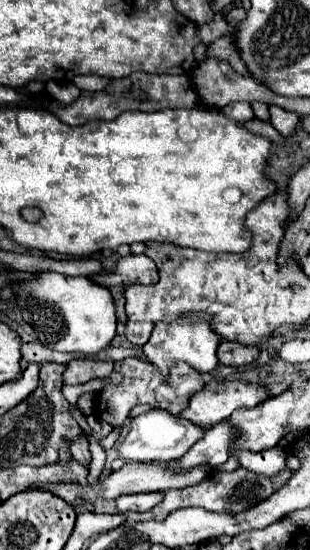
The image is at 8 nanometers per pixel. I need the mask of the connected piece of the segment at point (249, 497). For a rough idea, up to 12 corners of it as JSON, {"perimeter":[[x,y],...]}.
{"perimeter":[[211,471],[201,483],[165,491],[157,519],[181,507],[241,513],[279,491],[293,473]]}

